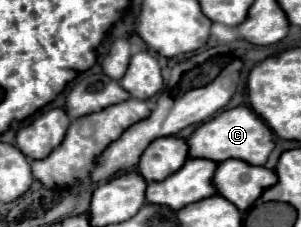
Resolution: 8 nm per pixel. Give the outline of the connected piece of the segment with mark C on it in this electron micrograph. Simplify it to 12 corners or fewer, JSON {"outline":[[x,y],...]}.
{"outline":[[248,106],[186,138],[190,158],[264,166],[270,128]]}

